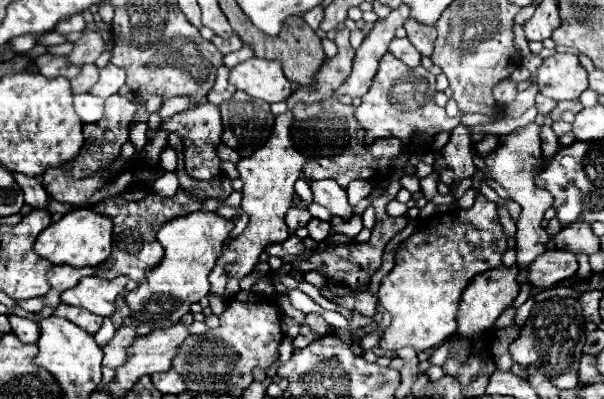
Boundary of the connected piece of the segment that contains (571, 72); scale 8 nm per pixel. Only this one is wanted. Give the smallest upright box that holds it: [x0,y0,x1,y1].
[538,54,588,100]

